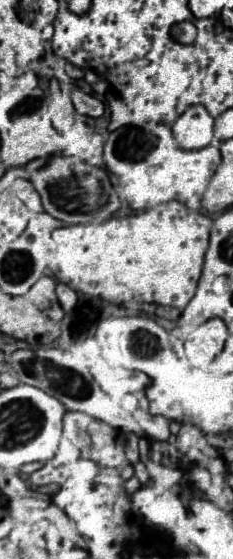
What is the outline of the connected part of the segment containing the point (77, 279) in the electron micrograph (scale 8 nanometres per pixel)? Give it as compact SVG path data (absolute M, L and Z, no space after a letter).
M167 201L139 210L135 215L114 216L93 225L59 227L51 233L53 241L57 243L57 279L79 293L95 295L115 305L137 301L185 309L185 305L193 299L197 281L201 277L211 225L213 221L207 215L191 211L179 201Z

